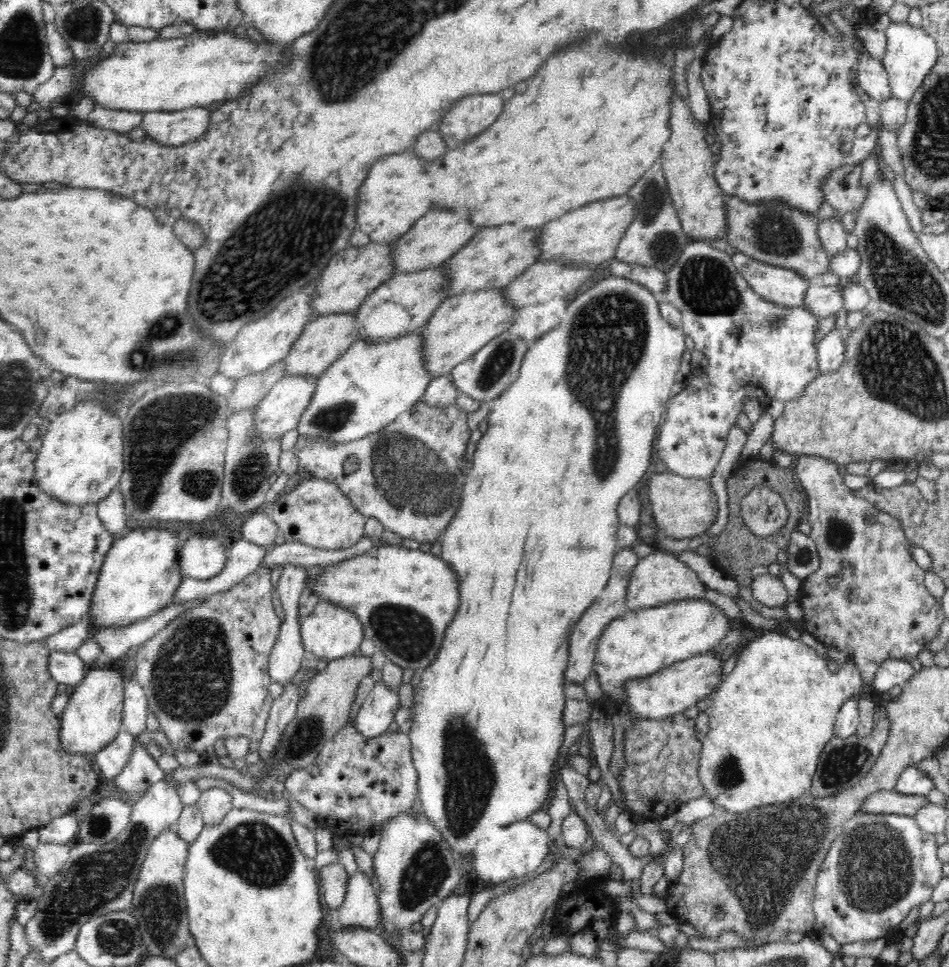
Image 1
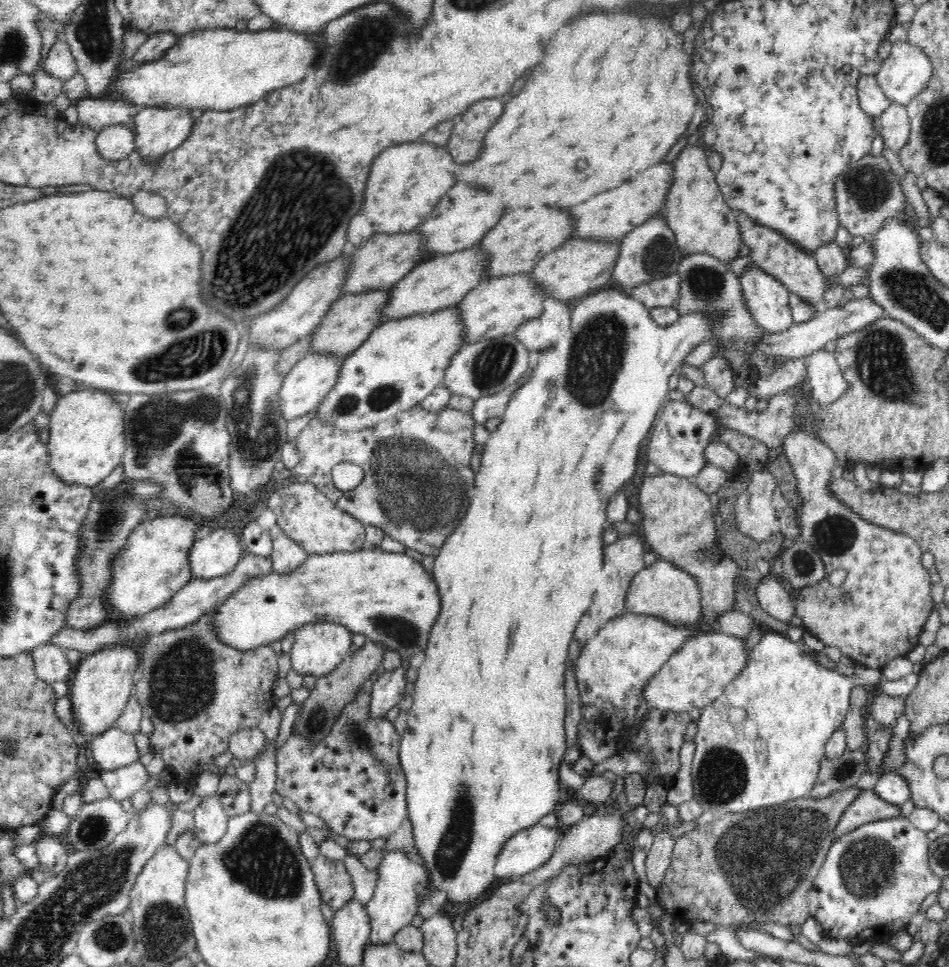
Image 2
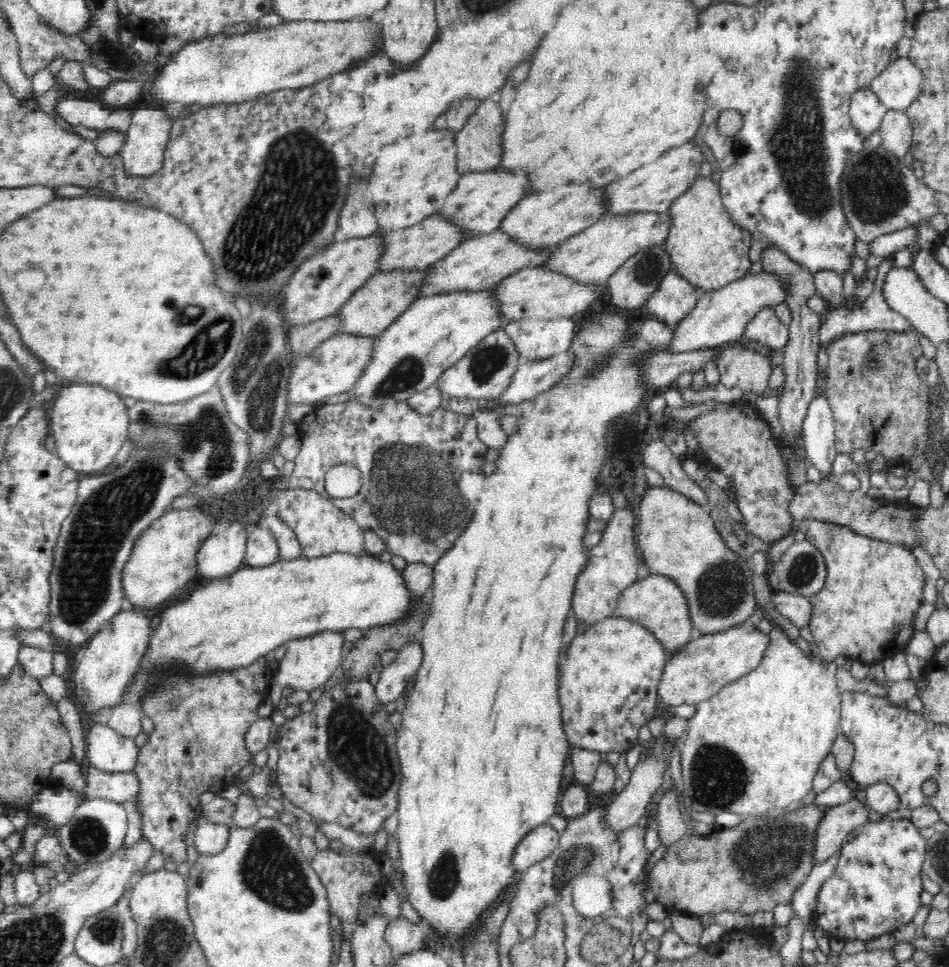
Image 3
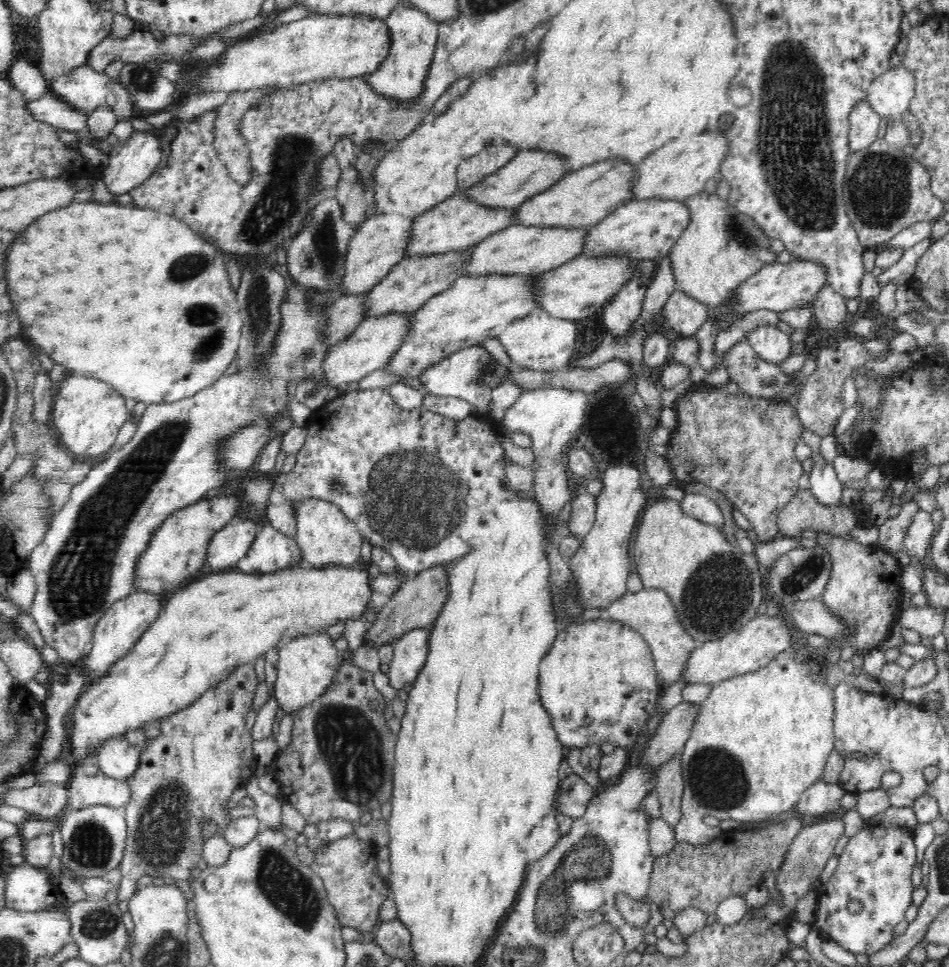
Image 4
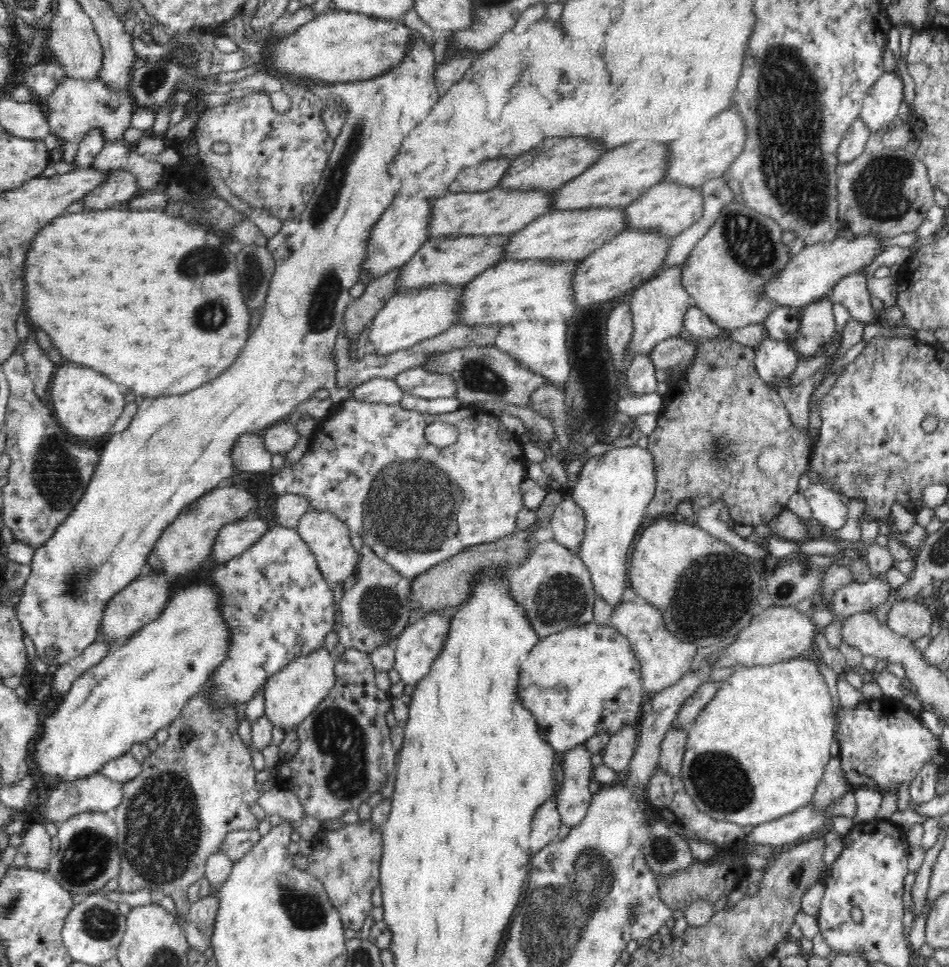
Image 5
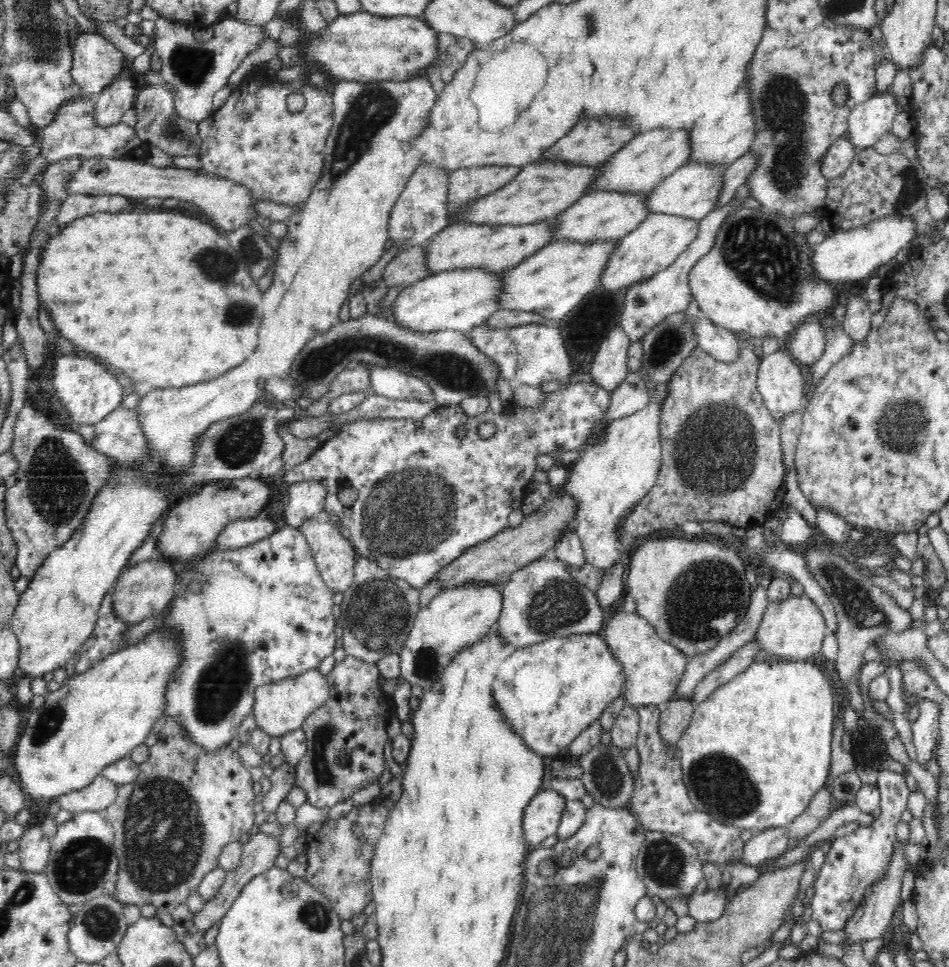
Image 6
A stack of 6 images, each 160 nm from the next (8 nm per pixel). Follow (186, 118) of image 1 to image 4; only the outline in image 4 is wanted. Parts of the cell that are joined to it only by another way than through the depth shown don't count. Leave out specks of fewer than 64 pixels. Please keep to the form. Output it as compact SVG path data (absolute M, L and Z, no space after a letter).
M134 131L122 149L102 170L101 179L115 196L138 189L162 161L161 140L154 134Z

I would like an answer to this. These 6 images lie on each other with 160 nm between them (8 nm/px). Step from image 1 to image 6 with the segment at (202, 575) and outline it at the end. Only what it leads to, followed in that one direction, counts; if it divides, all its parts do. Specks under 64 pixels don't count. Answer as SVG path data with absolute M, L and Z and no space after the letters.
M241 519L231 522L222 529L214 547L219 550L239 549L267 537L275 530L270 520Z

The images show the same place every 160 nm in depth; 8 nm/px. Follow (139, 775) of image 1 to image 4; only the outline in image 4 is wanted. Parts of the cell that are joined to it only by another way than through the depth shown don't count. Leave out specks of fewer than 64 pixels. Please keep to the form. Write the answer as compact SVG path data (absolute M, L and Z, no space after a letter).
M94 763L74 768L67 789L65 813L98 805L124 808L131 796L127 779L106 776Z

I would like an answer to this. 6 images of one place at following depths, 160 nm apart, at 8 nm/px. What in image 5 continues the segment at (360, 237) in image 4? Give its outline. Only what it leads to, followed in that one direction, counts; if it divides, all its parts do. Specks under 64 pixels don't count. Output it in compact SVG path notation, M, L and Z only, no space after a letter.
M397 194L392 204L381 214L368 237L368 260L364 262L362 276L369 274L372 278L384 276L388 270L401 269L428 240L433 200L420 199L418 196Z

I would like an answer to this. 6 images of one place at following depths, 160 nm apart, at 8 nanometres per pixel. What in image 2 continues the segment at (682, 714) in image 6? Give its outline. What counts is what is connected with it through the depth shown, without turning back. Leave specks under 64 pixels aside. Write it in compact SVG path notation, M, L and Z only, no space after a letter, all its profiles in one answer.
M666 827L654 837L654 842L645 859L645 871L648 875L648 883L652 887L658 887L661 879L664 878L664 872L668 870L671 862L674 845L675 840L672 839Z

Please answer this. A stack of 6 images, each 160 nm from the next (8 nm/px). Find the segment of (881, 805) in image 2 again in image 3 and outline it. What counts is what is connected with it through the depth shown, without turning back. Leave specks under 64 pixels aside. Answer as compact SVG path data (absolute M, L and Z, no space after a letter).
M858 798L828 808L820 820L814 842L814 864L824 862L838 852L842 840L854 830L868 823L868 805Z

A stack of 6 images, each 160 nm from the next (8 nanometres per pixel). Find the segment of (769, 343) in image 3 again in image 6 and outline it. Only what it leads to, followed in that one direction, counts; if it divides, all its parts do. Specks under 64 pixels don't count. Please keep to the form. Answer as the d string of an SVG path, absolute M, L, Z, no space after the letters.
M786 349L761 355L757 392L774 421L780 422L788 413L803 408L805 373L802 366L787 354Z

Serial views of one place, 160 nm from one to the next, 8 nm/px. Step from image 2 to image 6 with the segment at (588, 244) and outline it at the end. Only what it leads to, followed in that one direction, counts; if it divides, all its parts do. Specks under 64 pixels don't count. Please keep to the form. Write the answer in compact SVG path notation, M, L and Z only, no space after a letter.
M688 163L676 169L659 186L648 195L647 209L650 213L676 214L684 218L694 218L700 221L718 204L718 196L722 190L723 173L728 165L712 166L701 163Z

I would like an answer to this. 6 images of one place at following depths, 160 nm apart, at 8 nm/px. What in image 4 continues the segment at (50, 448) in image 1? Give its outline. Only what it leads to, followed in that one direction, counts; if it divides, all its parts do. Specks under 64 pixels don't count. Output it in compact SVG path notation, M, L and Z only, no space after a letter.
M67 373L56 392L51 412L52 424L62 446L76 457L92 461L104 456L114 446L116 436L128 418L124 400L108 381Z

